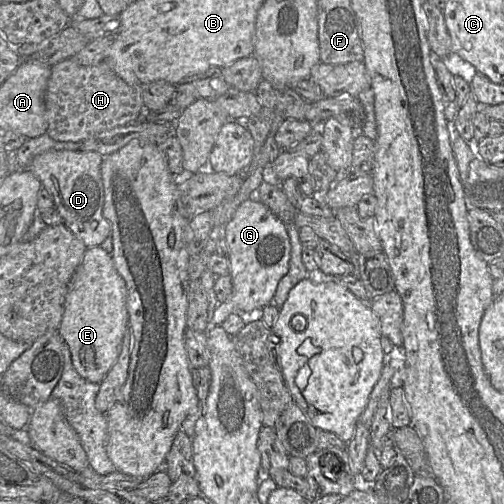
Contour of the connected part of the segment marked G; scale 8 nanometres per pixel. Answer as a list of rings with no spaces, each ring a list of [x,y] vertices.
[[[258,198],[240,204],[232,219],[223,228],[228,245],[228,260],[233,290],[230,298],[217,305],[210,327],[220,326],[232,313],[253,316],[273,303],[278,283],[287,274],[291,244],[285,224]]]

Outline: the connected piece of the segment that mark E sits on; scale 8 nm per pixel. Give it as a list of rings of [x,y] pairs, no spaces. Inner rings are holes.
[[[100,246],[87,248],[82,262],[68,284],[64,313],[58,326],[58,332],[70,350],[72,362],[78,374],[89,382],[101,384],[118,359],[124,335],[129,328],[127,287],[114,266],[111,254]]]

